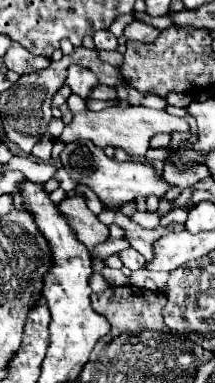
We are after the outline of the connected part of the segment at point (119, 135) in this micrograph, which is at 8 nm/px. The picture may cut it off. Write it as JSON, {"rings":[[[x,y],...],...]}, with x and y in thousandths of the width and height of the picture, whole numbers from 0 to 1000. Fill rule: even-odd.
{"rings":[[[498,279],[460,295],[433,290],[395,290],[340,305],[340,316],[321,326],[302,326],[284,368],[330,373],[330,368],[423,368],[451,373],[451,384],[563,384],[600,399],[628,405],[674,405],[693,389],[693,368],[702,358],[721,358],[730,347],[879,347],[879,321],[842,305],[805,305],[777,290],[721,290],[693,279]]]}

